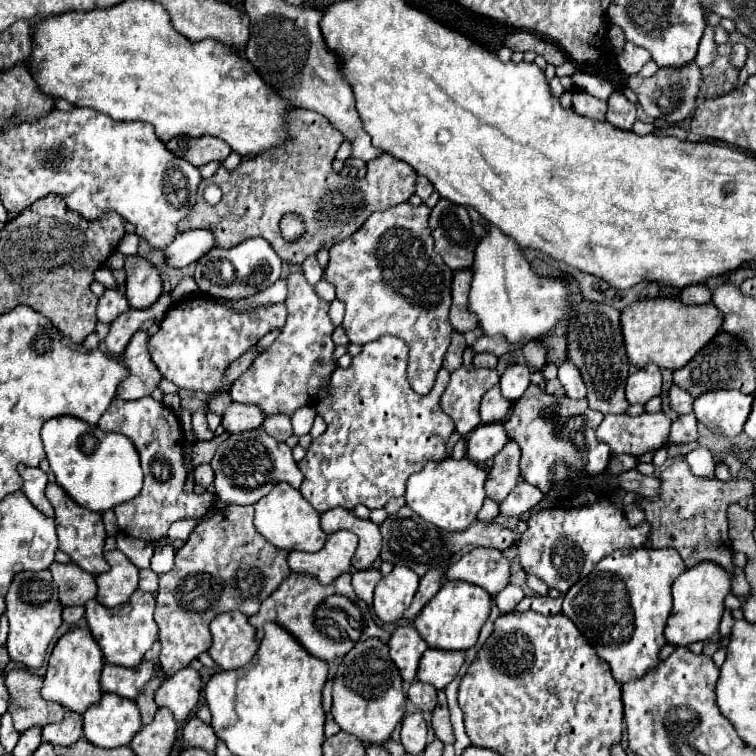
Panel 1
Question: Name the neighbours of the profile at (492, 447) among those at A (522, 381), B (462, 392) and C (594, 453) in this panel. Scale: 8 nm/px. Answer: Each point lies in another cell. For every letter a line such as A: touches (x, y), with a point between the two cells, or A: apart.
A: apart
B: touches (472, 430)
C: touches (505, 431)

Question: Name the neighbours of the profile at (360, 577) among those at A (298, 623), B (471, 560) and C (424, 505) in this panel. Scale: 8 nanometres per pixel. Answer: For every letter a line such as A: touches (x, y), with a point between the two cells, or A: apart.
A: touches (356, 594)
B: apart
C: apart

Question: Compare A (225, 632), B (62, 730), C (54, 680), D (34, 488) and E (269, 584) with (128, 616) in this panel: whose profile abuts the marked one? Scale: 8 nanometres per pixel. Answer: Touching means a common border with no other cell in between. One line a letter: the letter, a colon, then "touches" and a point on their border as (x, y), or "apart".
A: apart
B: apart
C: touches (97, 643)
D: apart
E: touches (155, 620)

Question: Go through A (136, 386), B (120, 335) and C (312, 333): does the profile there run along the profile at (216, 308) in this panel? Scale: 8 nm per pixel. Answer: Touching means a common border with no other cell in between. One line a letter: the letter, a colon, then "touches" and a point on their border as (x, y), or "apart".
A: touches (151, 358)
B: touches (165, 312)
C: touches (286, 314)

